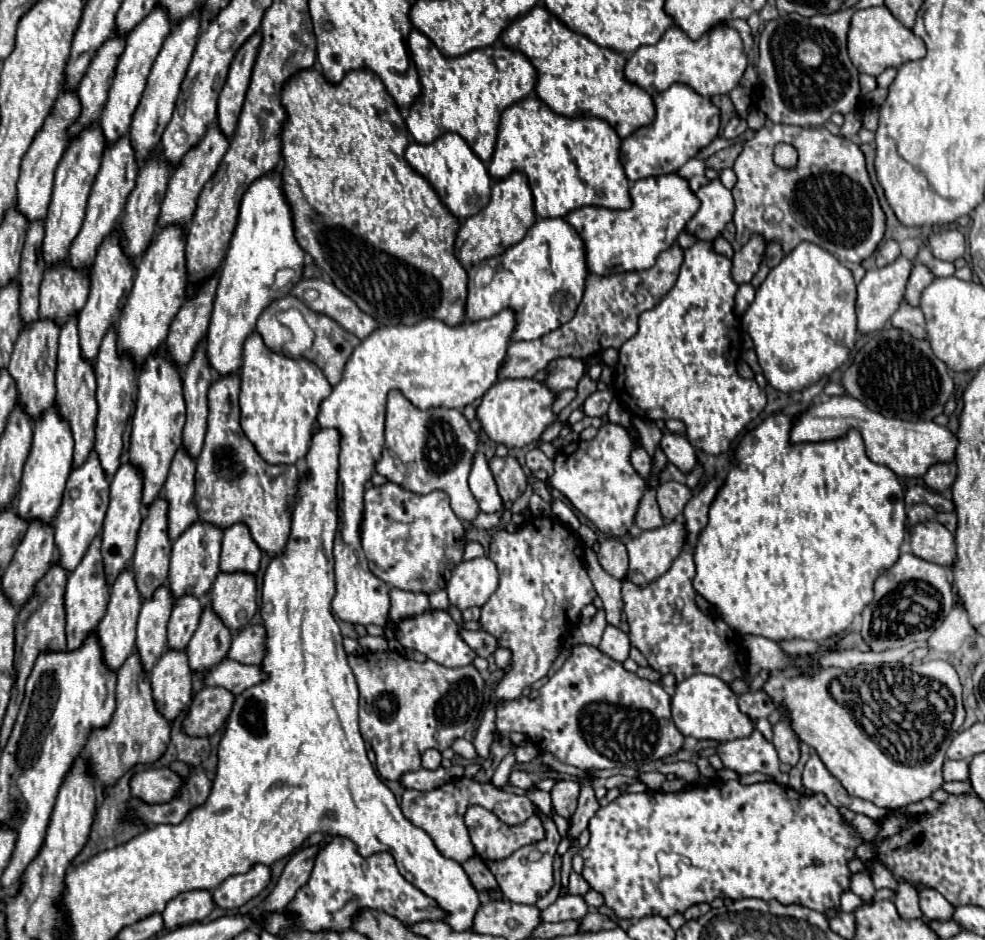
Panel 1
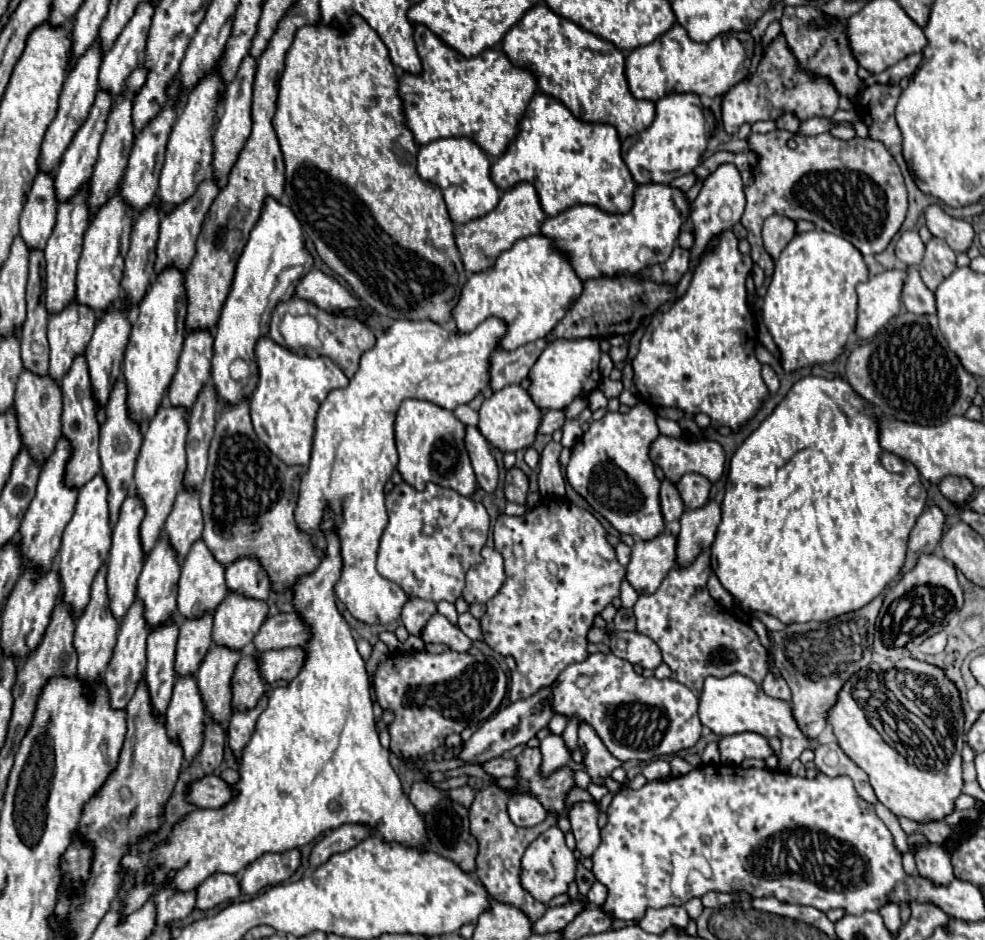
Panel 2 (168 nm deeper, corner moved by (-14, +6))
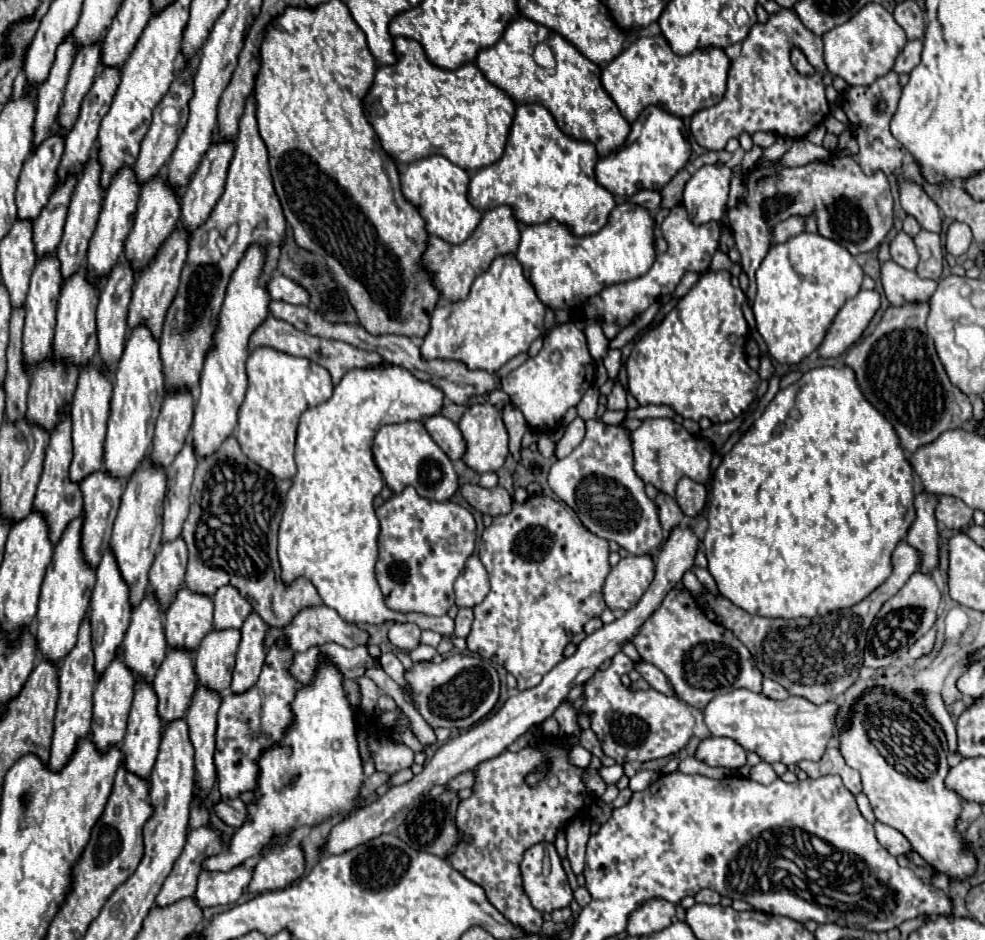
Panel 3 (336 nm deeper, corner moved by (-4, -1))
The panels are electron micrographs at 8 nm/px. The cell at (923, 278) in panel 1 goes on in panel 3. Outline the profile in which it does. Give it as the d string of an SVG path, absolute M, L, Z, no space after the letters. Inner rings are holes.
M921 230L915 236L915 246L919 250L921 262L917 266L917 274L921 278L939 280L943 272L943 250L941 250L941 238L937 232Z

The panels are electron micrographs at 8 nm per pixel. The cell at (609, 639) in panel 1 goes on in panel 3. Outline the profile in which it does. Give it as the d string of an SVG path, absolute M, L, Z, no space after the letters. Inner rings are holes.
M641 660L641 664L635 666L635 670L649 682L649 686L651 686L653 690L657 690L657 692L661 692L661 694L665 694L665 696L675 696L673 686L669 684L669 678L667 678L659 668L655 668L653 664L647 664L647 662Z

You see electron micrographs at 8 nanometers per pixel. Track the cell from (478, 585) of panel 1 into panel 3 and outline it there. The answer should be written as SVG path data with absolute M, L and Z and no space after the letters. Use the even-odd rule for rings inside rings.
M469 556L465 570L455 580L455 604L459 608L473 608L489 594L489 576L479 556Z

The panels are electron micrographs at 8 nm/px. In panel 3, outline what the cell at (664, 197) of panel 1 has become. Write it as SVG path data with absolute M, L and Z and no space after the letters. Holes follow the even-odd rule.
M621 202L613 208L609 214L607 224L597 232L589 236L573 236L567 226L551 220L547 224L537 226L523 226L521 228L521 242L515 252L515 258L519 260L525 278L531 282L531 286L537 292L537 298L553 310L573 310L573 304L583 304L591 296L599 294L609 284L619 284L625 280L633 280L637 276L643 276L653 260L655 260L655 240L653 240L653 218L647 208Z

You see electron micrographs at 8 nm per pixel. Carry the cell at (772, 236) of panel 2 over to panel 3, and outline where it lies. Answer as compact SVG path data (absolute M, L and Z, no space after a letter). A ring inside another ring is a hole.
M791 216L789 220L783 220L773 230L773 244L787 242L789 238L801 234L805 230L805 218L803 216Z

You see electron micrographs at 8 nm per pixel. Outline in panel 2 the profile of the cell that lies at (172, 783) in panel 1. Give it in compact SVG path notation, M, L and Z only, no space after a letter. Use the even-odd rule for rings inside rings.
M207 775L199 781L191 781L187 787L187 801L195 807L223 807L233 799L235 791L217 775Z

